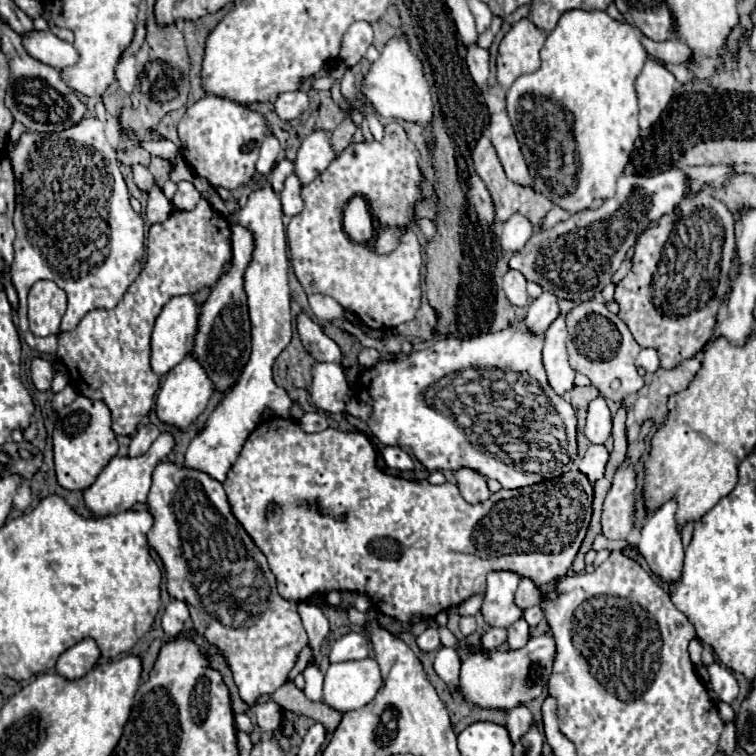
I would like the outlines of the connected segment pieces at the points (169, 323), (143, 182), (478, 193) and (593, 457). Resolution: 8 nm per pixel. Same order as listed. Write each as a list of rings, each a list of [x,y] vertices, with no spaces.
[[[180,295],[172,297],[164,309],[160,311],[154,331],[152,331],[152,369],[158,375],[168,373],[174,365],[178,365],[194,347],[194,335],[198,331],[198,317],[200,317],[200,305],[194,301],[192,295]]]
[[[134,165],[132,171],[134,171],[134,183],[140,187],[140,191],[150,193],[150,189],[154,187],[154,177],[152,177],[152,173],[150,173],[146,167],[142,167],[142,165]]]
[[[476,175],[470,177],[468,199],[472,201],[474,209],[478,211],[478,217],[484,219],[486,223],[494,225],[494,221],[496,221],[496,217],[494,217],[494,215],[496,215],[496,205],[494,205],[494,201],[492,201],[492,195],[488,193],[486,185],[482,183],[482,179],[476,177]]]
[[[590,445],[584,459],[580,461],[578,469],[580,473],[584,473],[592,483],[598,481],[604,475],[604,467],[608,461],[608,451],[604,445]]]

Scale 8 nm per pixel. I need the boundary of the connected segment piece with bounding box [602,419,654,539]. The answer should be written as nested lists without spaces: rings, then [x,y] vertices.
[[[646,419],[642,425],[640,425],[640,431],[638,431],[638,437],[636,441],[632,441],[628,445],[628,453],[626,453],[626,461],[618,467],[616,475],[614,475],[614,481],[612,481],[612,487],[606,495],[606,501],[604,501],[604,509],[602,509],[602,533],[604,537],[608,539],[626,539],[630,535],[630,531],[636,527],[636,507],[638,503],[642,501],[642,487],[638,485],[636,481],[636,463],[640,461],[640,457],[644,457],[646,453],[646,445],[644,445],[644,439],[648,437],[650,429],[654,427],[654,421],[652,419]]]

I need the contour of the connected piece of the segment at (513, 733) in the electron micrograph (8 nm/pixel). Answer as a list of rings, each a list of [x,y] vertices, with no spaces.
[[[518,705],[508,711],[506,729],[510,733],[512,743],[518,743],[530,731],[530,725],[532,725],[532,713],[524,705]]]

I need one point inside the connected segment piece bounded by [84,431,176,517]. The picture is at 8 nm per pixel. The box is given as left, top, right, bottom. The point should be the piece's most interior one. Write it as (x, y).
(125, 481)

